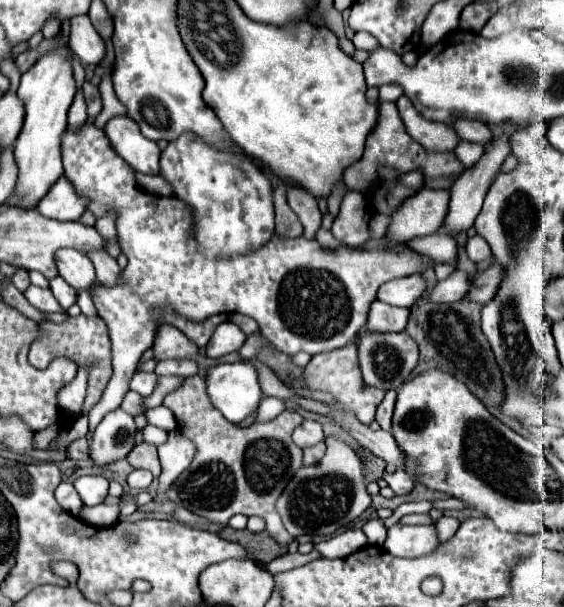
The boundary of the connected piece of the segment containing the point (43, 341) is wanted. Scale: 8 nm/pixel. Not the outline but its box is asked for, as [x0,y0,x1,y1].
[29,315,110,415]

